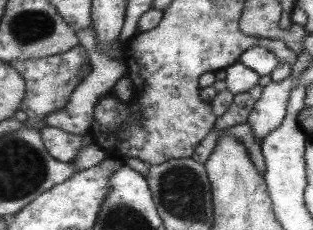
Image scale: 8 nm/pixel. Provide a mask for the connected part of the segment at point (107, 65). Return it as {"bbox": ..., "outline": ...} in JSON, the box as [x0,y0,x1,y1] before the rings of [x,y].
{"bbox":[46,27,129,133],"outline":[[[92,27],[85,28],[84,31],[80,31],[77,36],[81,40],[81,44],[85,46],[85,49],[89,52],[89,58],[93,65],[92,73],[89,73],[82,82],[81,86],[73,93],[72,99],[68,107],[64,111],[54,113],[46,119],[46,124],[52,127],[60,127],[66,130],[70,130],[75,133],[90,133],[92,126],[92,118],[94,118],[94,110],[96,110],[96,102],[102,98],[102,95],[113,92],[114,85],[120,78],[129,76],[129,66],[121,58],[120,61],[116,61],[112,57],[107,57],[101,53],[99,49],[99,40],[97,30]]]}

